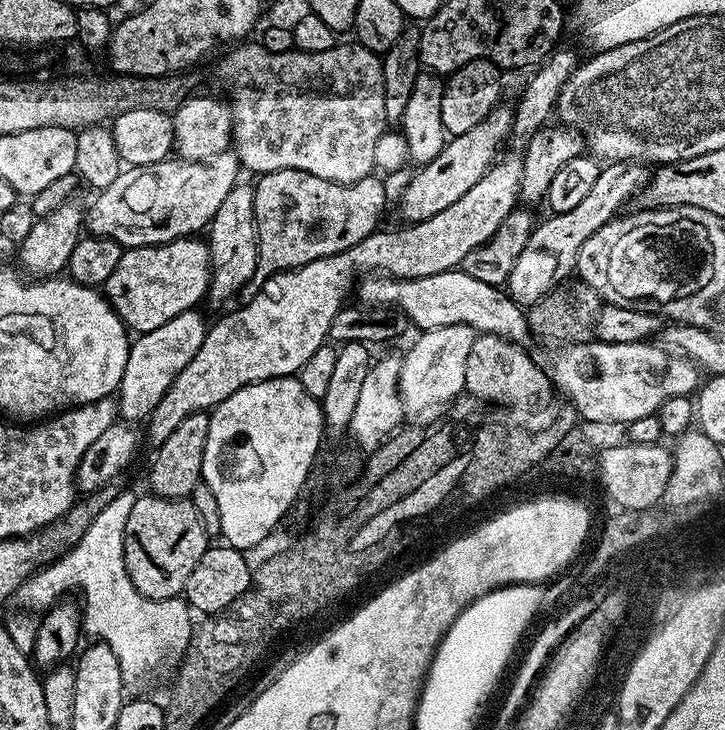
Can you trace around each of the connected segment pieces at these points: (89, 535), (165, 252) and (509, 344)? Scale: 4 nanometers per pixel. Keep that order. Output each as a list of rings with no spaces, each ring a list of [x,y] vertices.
[[[117,491],[116,497],[90,522],[86,534],[73,548],[68,549],[60,559],[40,569],[33,574],[14,597],[15,603],[20,603],[24,608],[40,608],[47,610],[57,603],[71,588],[80,591],[79,599],[82,601],[82,628],[85,633],[92,635],[93,641],[110,646],[118,657],[125,689],[144,688],[159,672],[171,673],[184,659],[184,652],[192,642],[194,635],[194,623],[192,624],[193,609],[187,599],[180,596],[172,596],[168,600],[155,600],[146,598],[134,586],[130,580],[130,574],[126,570],[126,558],[124,557],[124,535],[126,534],[126,518],[130,518],[130,510],[134,510],[134,502],[137,493]]]
[[[200,238],[171,240],[168,244],[155,244],[149,248],[129,248],[118,258],[118,266],[114,266],[114,274],[102,285],[102,291],[108,297],[122,322],[136,334],[150,330],[158,330],[158,326],[166,326],[170,318],[178,318],[178,314],[193,311],[199,300],[208,295],[208,283],[212,277],[212,259],[208,253],[208,245]]]
[[[494,334],[477,335],[470,354],[466,354],[466,382],[464,392],[479,402],[491,402],[496,406],[519,406],[531,397],[541,396],[540,392],[553,390],[549,373],[544,372],[532,361],[530,353],[521,343],[507,340]]]

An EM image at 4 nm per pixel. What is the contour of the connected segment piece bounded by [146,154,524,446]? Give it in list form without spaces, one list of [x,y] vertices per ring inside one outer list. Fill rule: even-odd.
[[[501,155],[496,163],[492,165],[491,170],[478,178],[478,183],[470,186],[470,190],[466,190],[466,194],[462,194],[462,198],[458,198],[458,202],[454,202],[454,206],[446,206],[446,210],[441,210],[439,214],[434,214],[434,218],[426,218],[417,224],[405,223],[404,228],[396,228],[393,232],[384,232],[385,230],[377,230],[372,232],[366,238],[362,238],[362,242],[358,242],[354,246],[350,246],[345,252],[339,252],[333,256],[326,258],[318,258],[314,262],[306,262],[300,268],[294,268],[287,272],[276,272],[265,284],[260,288],[257,296],[249,296],[243,302],[241,308],[233,310],[229,316],[224,316],[215,325],[209,327],[206,338],[202,342],[202,346],[198,346],[198,354],[194,354],[194,358],[190,358],[190,362],[186,362],[186,367],[182,370],[182,374],[178,374],[174,378],[174,382],[170,386],[170,390],[166,390],[166,394],[162,394],[162,402],[158,402],[158,406],[154,406],[151,416],[146,421],[148,427],[148,436],[146,432],[146,440],[152,443],[152,446],[159,446],[162,442],[166,442],[166,438],[170,438],[170,434],[174,434],[174,429],[181,424],[182,418],[190,418],[190,414],[195,412],[208,412],[211,409],[217,408],[223,400],[230,398],[230,394],[234,394],[238,390],[242,390],[242,386],[250,386],[257,384],[263,380],[270,378],[282,378],[283,376],[296,376],[302,366],[306,366],[306,361],[314,355],[314,350],[318,350],[329,339],[332,323],[334,322],[334,314],[338,314],[340,308],[345,307],[348,296],[348,291],[357,287],[358,281],[369,274],[383,274],[386,276],[394,276],[398,280],[409,280],[410,278],[426,278],[430,274],[442,274],[460,268],[462,258],[466,258],[466,254],[470,254],[470,250],[474,250],[478,246],[482,246],[494,234],[494,230],[498,230],[498,226],[502,226],[502,221],[505,220],[506,214],[510,214],[521,203],[520,198],[520,183],[522,182],[522,162],[523,155],[516,156]]]

